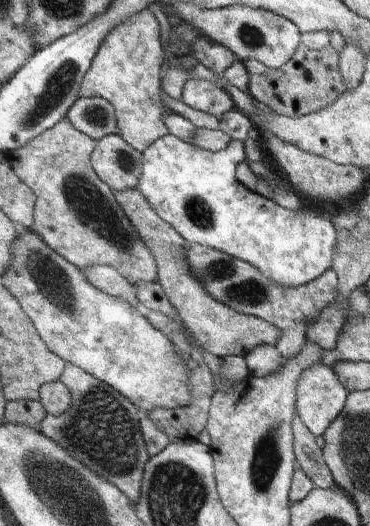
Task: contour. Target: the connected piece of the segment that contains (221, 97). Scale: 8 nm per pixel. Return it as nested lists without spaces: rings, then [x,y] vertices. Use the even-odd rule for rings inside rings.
[[[187,80],[180,98],[187,106],[213,114],[221,118],[223,114],[235,108],[233,99],[216,84],[204,80]]]

